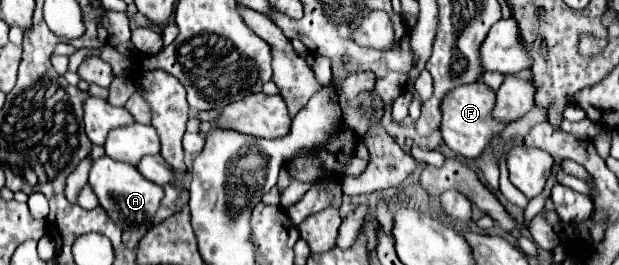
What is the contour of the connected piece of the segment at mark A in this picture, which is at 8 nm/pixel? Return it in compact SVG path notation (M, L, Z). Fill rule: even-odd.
M101 156L91 162L89 186L93 188L95 196L99 198L99 204L105 208L111 220L123 230L131 230L131 240L127 248L135 248L137 240L153 226L153 216L163 198L163 188L141 178L135 166L129 166L125 162L115 162L109 156Z

